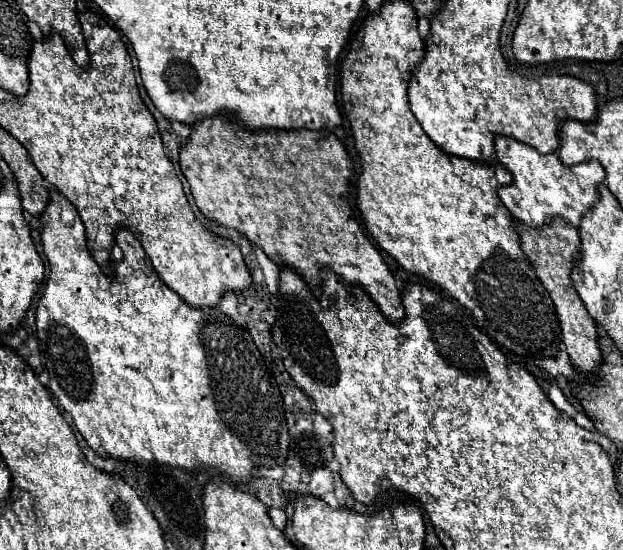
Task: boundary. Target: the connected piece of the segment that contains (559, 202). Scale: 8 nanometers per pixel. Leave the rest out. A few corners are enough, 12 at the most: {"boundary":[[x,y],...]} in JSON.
{"boundary":[[498,135],[512,183],[498,191],[512,217],[574,227],[604,183],[598,161],[564,165]]}

